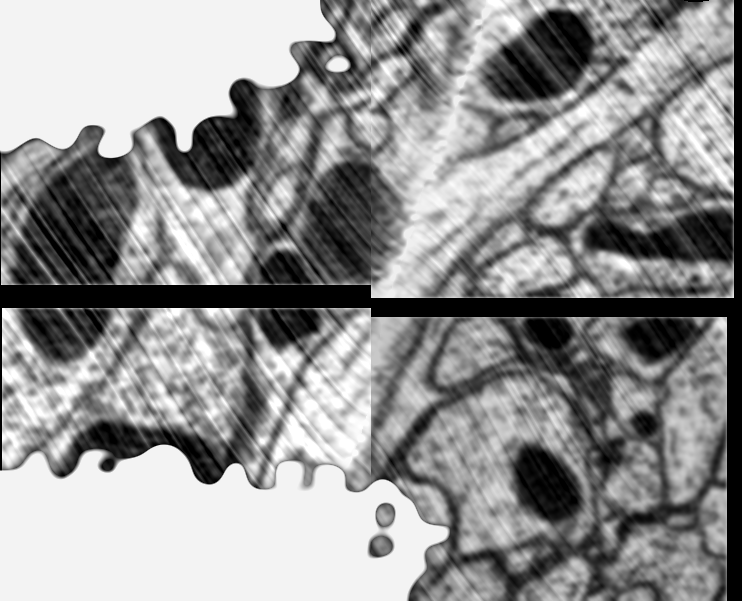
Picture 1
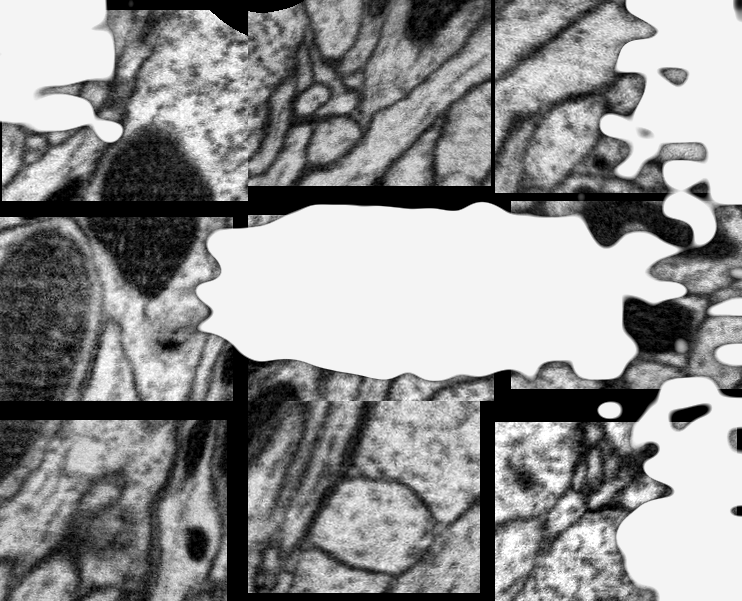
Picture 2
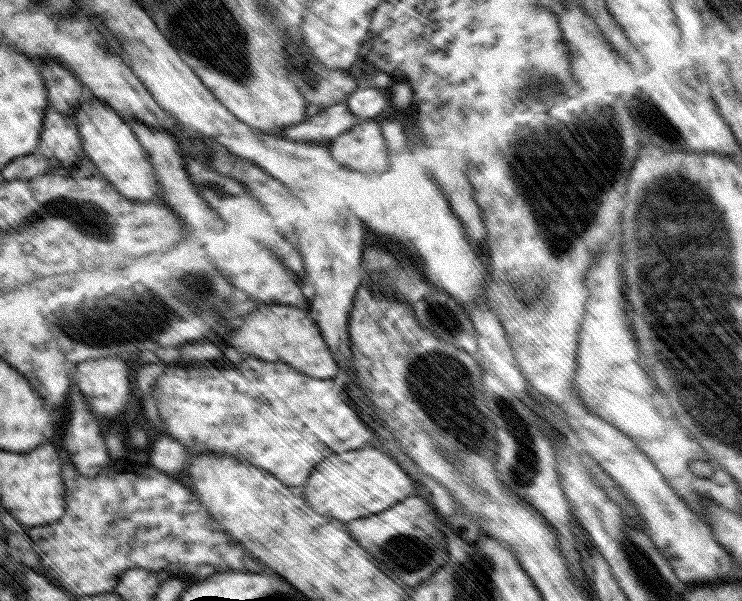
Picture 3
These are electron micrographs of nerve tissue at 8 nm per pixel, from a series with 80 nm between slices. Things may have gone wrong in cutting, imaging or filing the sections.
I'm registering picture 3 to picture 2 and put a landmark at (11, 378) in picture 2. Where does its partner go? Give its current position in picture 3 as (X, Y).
(708, 329)

